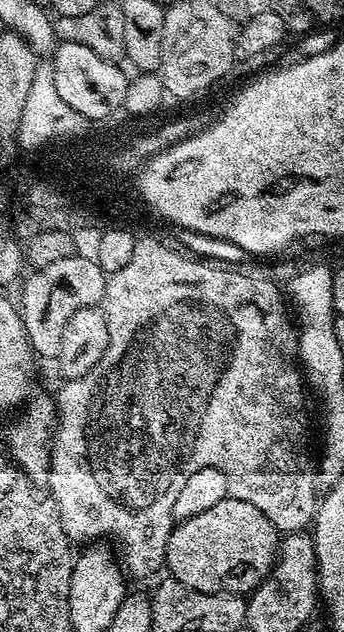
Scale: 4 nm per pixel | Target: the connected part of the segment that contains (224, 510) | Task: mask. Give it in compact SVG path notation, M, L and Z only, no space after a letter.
M227 497L220 505L212 505L208 513L181 520L171 530L164 567L176 581L200 593L219 591L224 595L246 597L271 578L279 542L280 532L256 505Z

